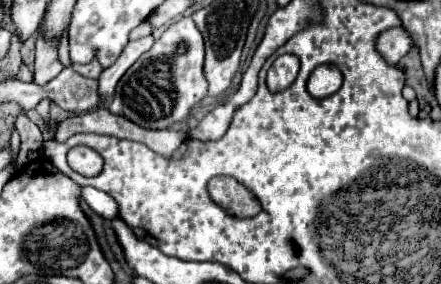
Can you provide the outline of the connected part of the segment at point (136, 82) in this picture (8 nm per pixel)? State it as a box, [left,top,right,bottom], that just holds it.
[109,17,207,129]

